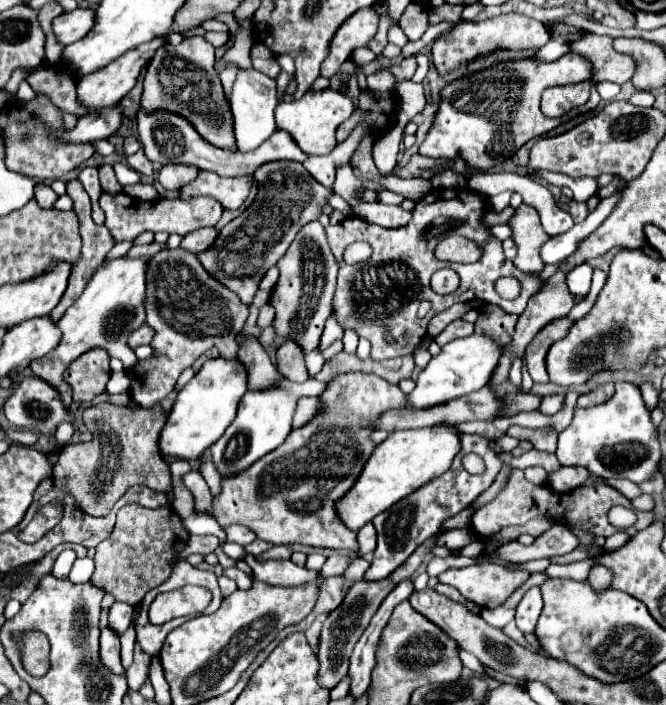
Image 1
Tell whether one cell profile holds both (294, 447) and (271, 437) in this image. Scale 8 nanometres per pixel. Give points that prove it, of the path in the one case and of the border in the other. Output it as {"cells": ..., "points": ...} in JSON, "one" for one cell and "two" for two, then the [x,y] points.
{"cells":"two","points":[[233,476],[245,471],[245,468],[252,467],[257,460],[281,447],[281,444],[284,444],[284,441],[288,439],[292,429]]}

